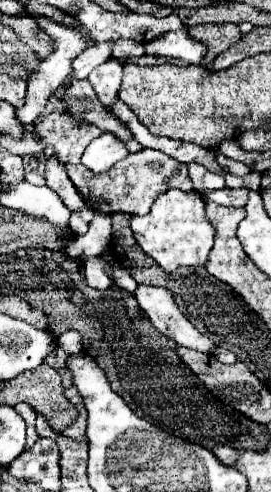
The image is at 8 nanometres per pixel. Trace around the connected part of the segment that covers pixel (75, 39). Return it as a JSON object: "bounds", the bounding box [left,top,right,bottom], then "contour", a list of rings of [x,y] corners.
{"bounds":[16,16,88,126],"contour":[[[36,16],[34,18],[38,28],[44,30],[52,40],[54,40],[54,52],[50,56],[46,56],[40,66],[38,66],[38,72],[34,72],[30,78],[28,78],[28,90],[26,90],[26,102],[22,108],[16,108],[16,118],[20,120],[22,126],[26,124],[34,124],[36,118],[44,112],[46,104],[48,104],[48,98],[66,82],[66,78],[70,76],[70,68],[72,68],[72,62],[74,62],[74,56],[78,56],[80,52],[86,50],[88,46],[88,40],[84,34],[80,34],[78,30],[62,24],[62,22],[54,22],[52,18],[46,18],[46,16]]]}

